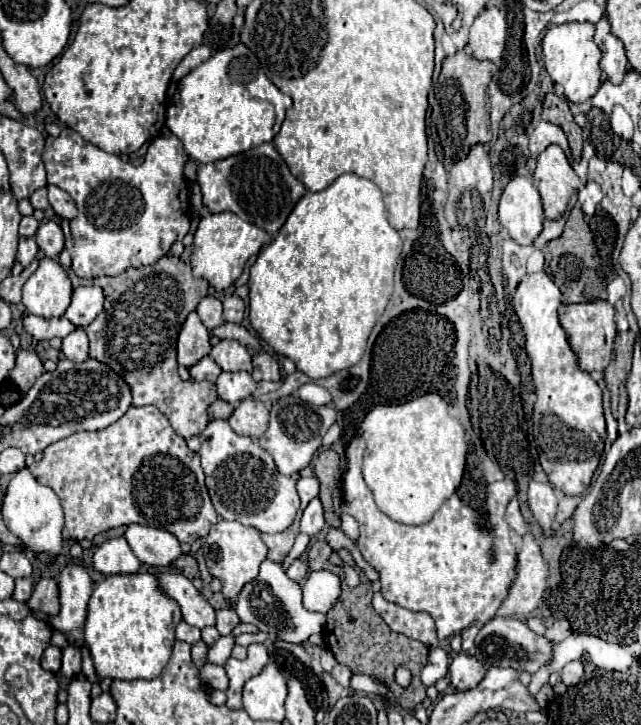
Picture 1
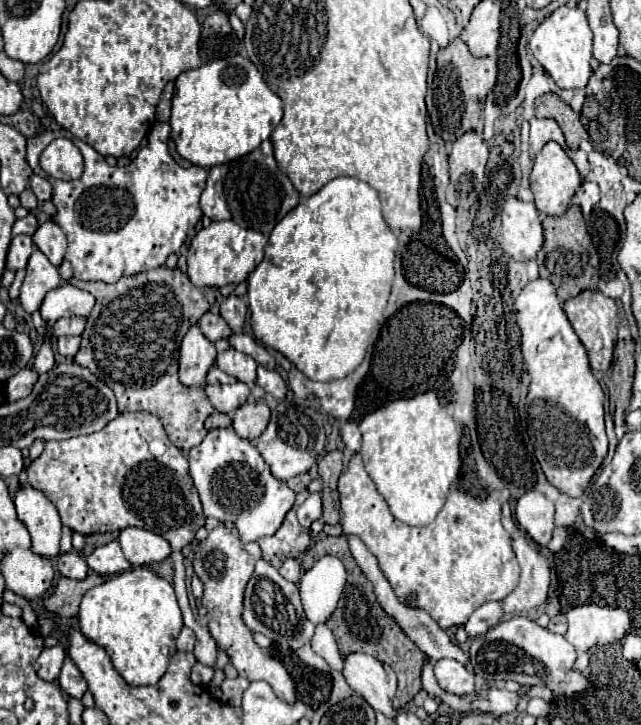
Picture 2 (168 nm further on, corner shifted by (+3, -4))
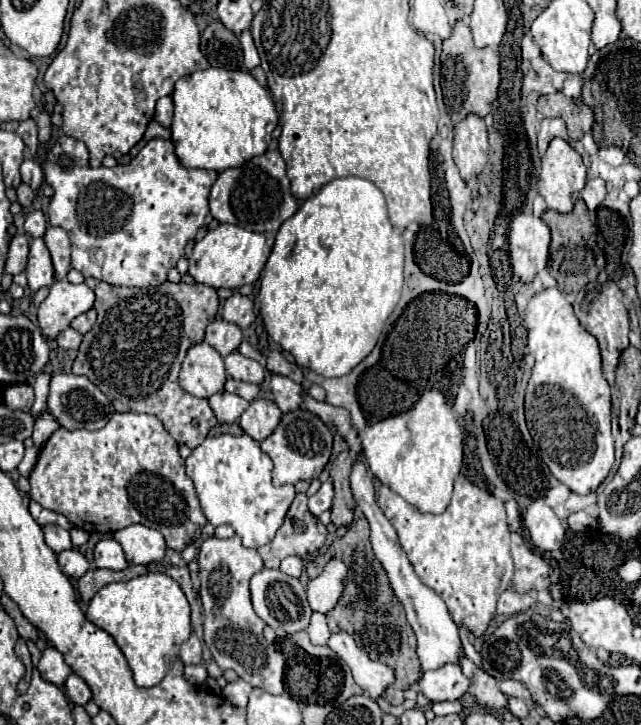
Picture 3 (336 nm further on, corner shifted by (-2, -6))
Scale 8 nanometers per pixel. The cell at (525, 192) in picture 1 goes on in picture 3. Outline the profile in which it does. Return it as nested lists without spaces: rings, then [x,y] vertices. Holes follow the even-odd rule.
[[[525,212],[513,216],[509,226],[509,258],[513,272],[523,282],[531,282],[547,266],[549,242],[549,226],[541,218]]]

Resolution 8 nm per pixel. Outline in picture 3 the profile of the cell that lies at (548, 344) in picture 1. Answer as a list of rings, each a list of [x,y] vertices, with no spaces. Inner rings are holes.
[[[547,288],[535,294],[525,310],[525,328],[529,330],[527,346],[535,358],[533,374],[529,378],[525,404],[533,412],[529,416],[529,430],[539,446],[543,462],[551,474],[575,494],[589,494],[607,478],[613,468],[613,436],[611,436],[611,388],[601,372],[601,356],[597,340],[579,324],[573,306],[559,288]]]

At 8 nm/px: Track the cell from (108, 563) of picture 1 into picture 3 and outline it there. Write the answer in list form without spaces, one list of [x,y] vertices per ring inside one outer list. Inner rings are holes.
[[[101,540],[95,546],[95,564],[97,568],[107,568],[107,570],[125,570],[129,562],[125,560],[121,544],[115,540]]]

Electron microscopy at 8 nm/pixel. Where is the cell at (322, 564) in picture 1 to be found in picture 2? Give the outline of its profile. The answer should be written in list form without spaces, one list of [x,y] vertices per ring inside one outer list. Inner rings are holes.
[[[348,534],[342,536],[326,536],[322,540],[318,540],[302,558],[302,568],[312,568],[314,562],[318,558],[322,558],[324,554],[334,554],[338,556],[346,570],[348,570],[348,582],[344,588],[344,600],[340,600],[340,606],[334,610],[334,614],[326,620],[326,626],[334,632],[338,648],[344,654],[348,652],[364,652],[364,654],[372,654],[376,658],[380,658],[382,662],[388,662],[392,666],[392,670],[396,670],[398,676],[398,690],[396,690],[396,698],[394,698],[394,708],[402,708],[406,702],[410,702],[422,688],[420,684],[420,666],[424,664],[426,654],[402,632],[402,628],[396,624],[394,618],[390,618],[382,606],[376,600],[376,594],[372,590],[370,580],[366,578],[366,574],[358,568],[356,560],[350,554],[348,548]]]

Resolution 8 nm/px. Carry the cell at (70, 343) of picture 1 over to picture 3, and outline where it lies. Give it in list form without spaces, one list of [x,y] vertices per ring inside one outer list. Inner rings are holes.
[[[67,328],[65,332],[61,332],[61,334],[57,336],[57,344],[59,344],[63,350],[71,350],[71,352],[79,350],[81,340],[83,340],[83,336],[81,336],[77,330],[73,330],[73,328]]]

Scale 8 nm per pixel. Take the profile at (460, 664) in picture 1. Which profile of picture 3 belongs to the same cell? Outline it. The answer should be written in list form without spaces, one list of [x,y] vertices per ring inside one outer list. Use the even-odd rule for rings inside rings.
[[[445,664],[433,672],[423,672],[419,686],[431,702],[459,700],[469,690],[469,678],[457,664]]]

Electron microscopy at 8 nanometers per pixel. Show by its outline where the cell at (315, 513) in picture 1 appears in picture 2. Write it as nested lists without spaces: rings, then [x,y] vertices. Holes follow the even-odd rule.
[[[314,492],[306,498],[306,502],[298,508],[298,520],[304,528],[310,528],[310,524],[314,520],[318,520],[322,516],[322,500],[320,500],[320,492]]]

